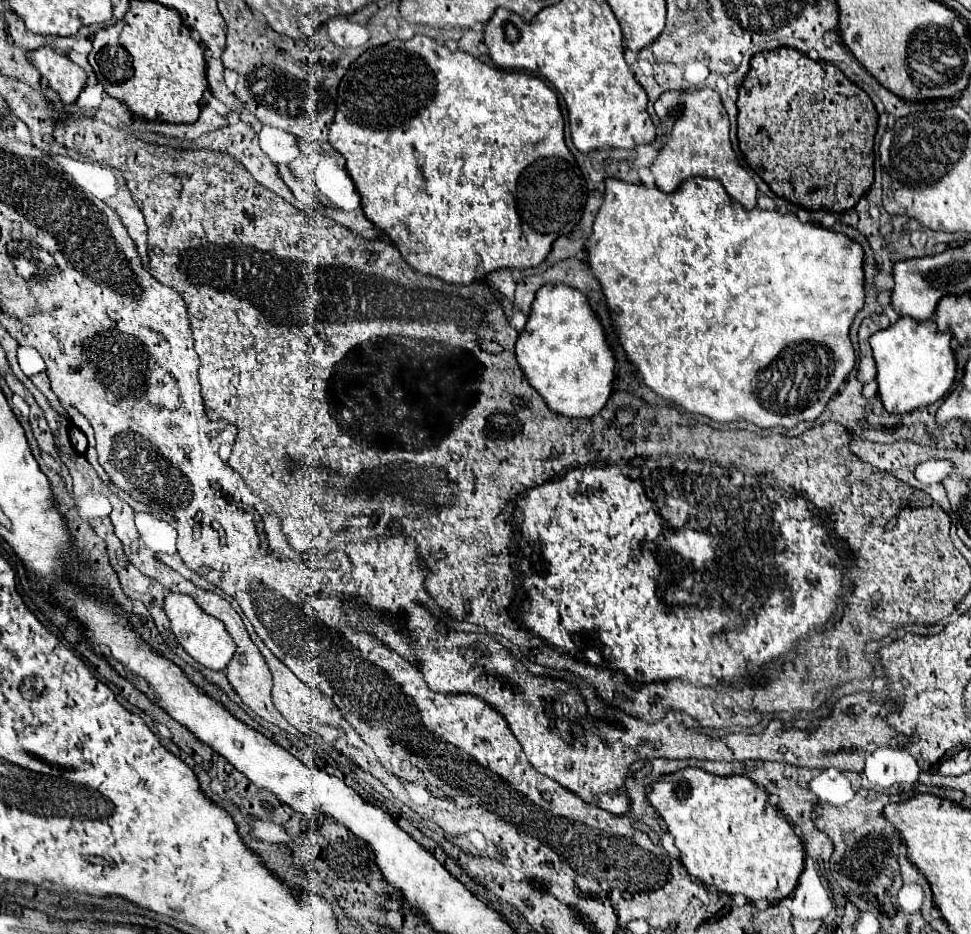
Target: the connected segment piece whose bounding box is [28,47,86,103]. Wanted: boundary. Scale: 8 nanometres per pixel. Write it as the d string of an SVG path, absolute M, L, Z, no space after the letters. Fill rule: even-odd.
M52 47L34 49L28 59L60 95L62 103L74 103L78 99L82 87L86 85L86 73L82 67L72 63L66 55L54 53Z

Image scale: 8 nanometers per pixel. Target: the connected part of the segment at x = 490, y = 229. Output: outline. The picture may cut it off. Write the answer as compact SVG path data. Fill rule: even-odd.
M414 35L408 41L396 39L386 45L372 47L350 65L338 87L338 111L330 127L330 145L346 157L346 169L362 197L362 209L366 217L390 235L392 243L398 245L410 267L424 275L440 277L448 283L470 285L484 281L488 273L498 269L528 269L540 265L548 257L552 243L558 237L568 235L576 221L580 221L586 203L586 185L578 173L580 167L564 143L564 117L556 93L540 77L522 71L506 73L494 69L466 51L452 53L426 35Z

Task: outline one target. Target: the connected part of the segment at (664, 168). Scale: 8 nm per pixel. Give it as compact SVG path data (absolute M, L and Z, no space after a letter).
M686 89L686 91L666 91L658 97L654 103L656 115L666 127L666 145L660 149L658 157L650 165L656 187L664 193L672 193L678 189L682 181L688 177L710 177L718 179L726 193L738 201L744 209L756 207L758 189L754 179L742 169L736 161L736 153L732 151L730 137L728 137L728 115L724 105L720 103L720 97L714 89Z

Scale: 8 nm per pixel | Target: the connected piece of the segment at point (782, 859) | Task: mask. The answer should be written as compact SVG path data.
M686 767L682 771L660 777L650 787L648 799L658 815L666 821L668 831L674 835L674 843L680 849L680 859L686 871L706 887L716 887L716 891L726 895L742 893L752 903L760 899L766 899L768 903L782 901L796 889L806 861L804 843L794 833L790 821L780 817L778 807L770 803L770 793L764 787L756 785L750 777L720 777L698 767Z

